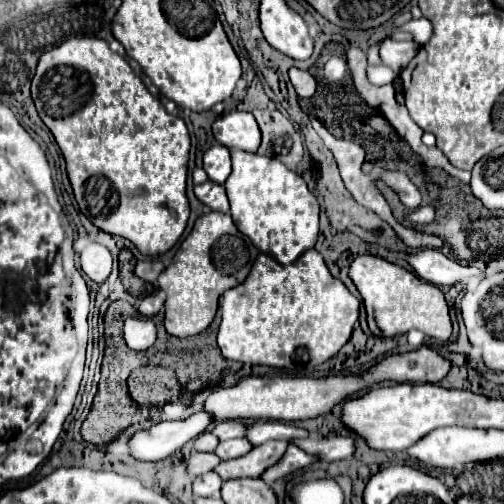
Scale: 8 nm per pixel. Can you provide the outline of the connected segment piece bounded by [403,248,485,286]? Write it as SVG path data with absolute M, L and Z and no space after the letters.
M433 248L415 250L405 254L403 258L421 280L433 282L435 286L453 286L462 279L482 280L485 277L484 271L469 265L460 265Z

